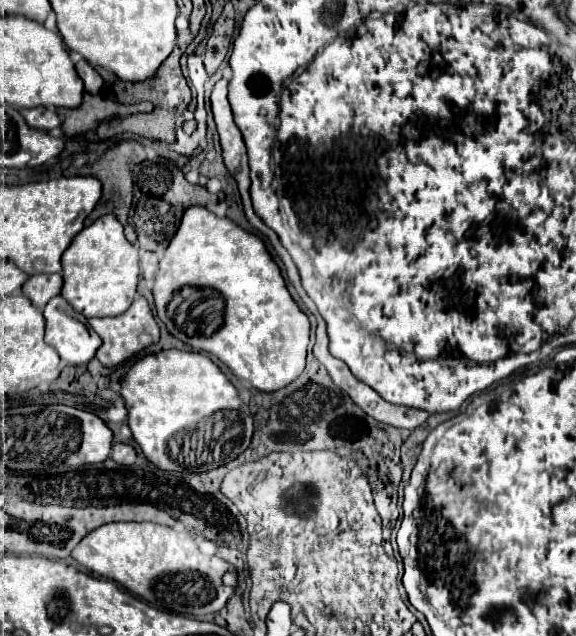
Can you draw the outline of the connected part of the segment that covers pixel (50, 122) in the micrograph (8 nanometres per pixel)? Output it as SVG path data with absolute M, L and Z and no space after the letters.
M30 108L30 110L22 110L22 116L26 118L28 126L38 130L48 130L48 132L62 124L54 108Z

